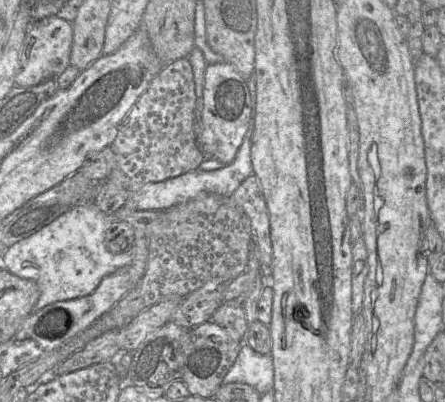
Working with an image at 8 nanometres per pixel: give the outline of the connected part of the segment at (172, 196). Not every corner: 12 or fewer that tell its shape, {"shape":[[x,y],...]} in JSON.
{"shape":[[253,111],[234,158],[150,182],[129,196],[131,210],[168,210],[201,194],[232,195],[251,174]]}

